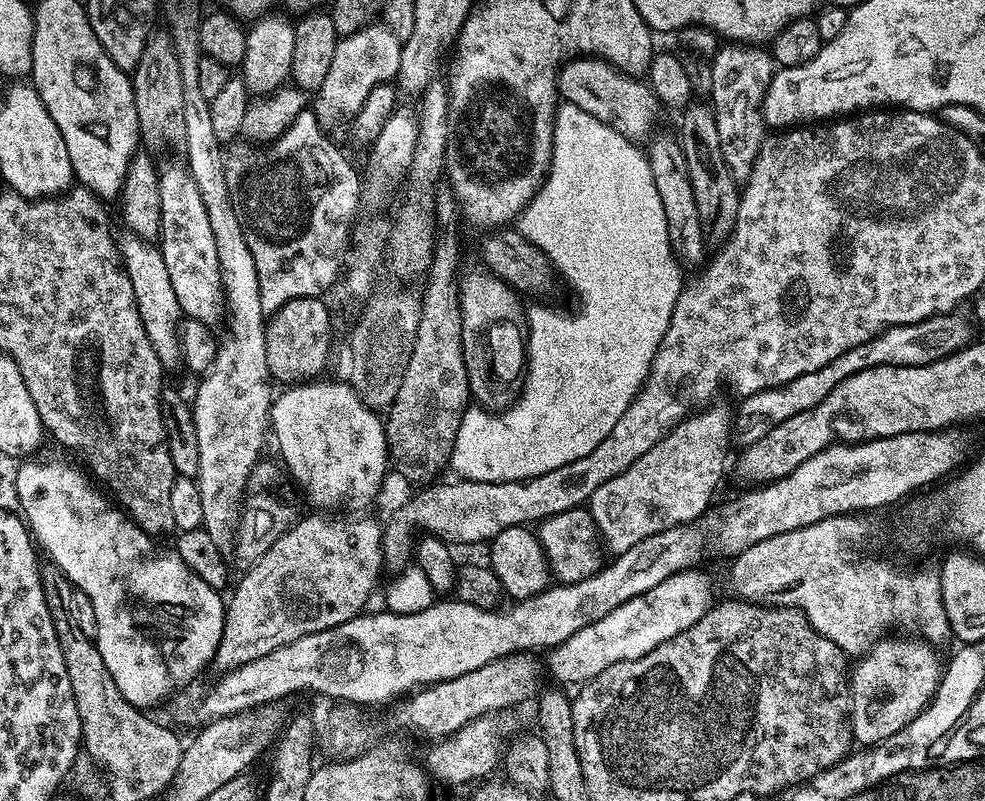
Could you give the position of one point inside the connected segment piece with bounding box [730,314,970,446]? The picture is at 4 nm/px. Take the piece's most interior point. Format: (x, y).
(908, 344)

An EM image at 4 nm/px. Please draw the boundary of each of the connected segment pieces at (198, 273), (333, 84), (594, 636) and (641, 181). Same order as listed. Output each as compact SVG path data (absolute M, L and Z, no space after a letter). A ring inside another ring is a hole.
M177 160L159 165L158 195L162 202L162 226L158 247L166 262L166 271L174 285L181 313L200 323L216 326L226 312L222 270L218 266L218 245L210 231L210 218L206 214L202 194L198 194L198 186L187 167Z
M373 22L354 34L341 36L336 43L326 82L322 82L314 100L314 108L321 121L336 120L339 116L355 117L374 86L395 81L399 77L401 62L402 42L384 22Z
M679 572L666 578L666 582L658 582L654 590L635 596L630 602L615 608L606 618L578 630L578 634L551 649L552 672L561 680L557 681L564 686L583 685L594 680L614 662L642 658L662 642L682 634L682 630L690 630L690 626L701 620L714 604L708 580L699 572Z
M561 103L557 107L556 117L552 123L552 164L549 165L548 175L545 176L544 183L536 191L535 198L520 213L518 231L528 243L543 253L545 260L555 271L557 268L564 275L565 282L576 291L576 296L580 299L580 309L577 312L559 312L556 308L536 304L528 312L526 371L522 377L522 387L519 389L518 395L508 405L510 410L514 410L514 406L516 407L516 432L526 432L526 434L520 434L524 444L518 444L518 442L510 444L510 450L512 450L510 457L572 456L577 460L590 454L590 450L594 450L594 446L598 446L602 442L602 438L606 438L610 434L610 430L614 430L614 422L618 422L618 418L622 418L622 414L626 414L626 410L632 405L632 400L639 395L645 380L648 379L648 371L652 368L658 346L670 326L670 318L674 314L674 306L678 302L678 294L682 287L681 261L674 251L672 239L666 230L666 210L662 210L662 198L658 198L658 189L654 186L654 178L650 174L648 157L641 149L639 152L636 148L639 147L633 141L618 134L610 126L598 122L598 118L586 114L586 110L578 110L578 106L565 103ZM530 432L546 436L546 438L556 438L554 454L550 448L546 448L546 454L540 450L532 450L532 444L528 444L532 438Z

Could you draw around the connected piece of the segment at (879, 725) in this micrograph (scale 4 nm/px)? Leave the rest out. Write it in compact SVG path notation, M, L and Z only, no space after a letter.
M885 635L863 656L851 665L850 679L848 681L848 694L850 707L848 710L848 722L852 729L852 738L857 745L871 746L881 744L886 738L898 734L918 714L925 711L932 703L932 697L936 695L942 675L942 660L935 647L923 638L915 640L912 636Z

